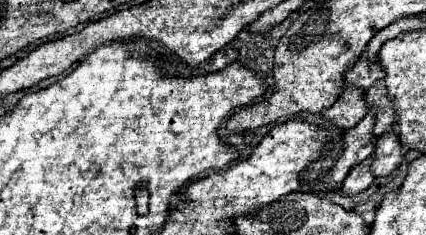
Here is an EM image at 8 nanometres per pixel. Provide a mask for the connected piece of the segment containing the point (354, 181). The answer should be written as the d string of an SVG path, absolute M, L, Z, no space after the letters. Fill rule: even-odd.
M371 158L359 162L357 166L351 168L351 172L347 174L347 178L343 180L343 192L347 196L355 196L359 192L363 192L365 188L369 188L373 182L373 174L371 174Z

